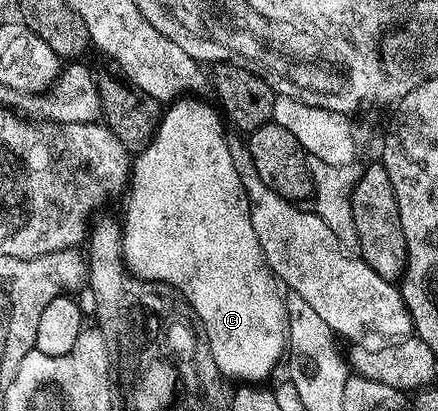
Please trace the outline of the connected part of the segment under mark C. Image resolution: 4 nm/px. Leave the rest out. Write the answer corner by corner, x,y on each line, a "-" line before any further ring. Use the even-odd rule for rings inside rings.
181,98
170,103
164,109
161,125
153,135
153,141
142,152
136,153
131,164
131,179
127,185
129,201
125,204
125,218
123,217
124,233
122,236
125,263
130,272
134,272
139,278
153,280
156,284
169,284
177,292
181,292
182,298
190,301
201,328
205,331
205,340
210,346
210,352
214,356
215,365
222,377
229,375
241,380
239,382
265,382
273,372
273,366
282,361
286,353
286,341
289,338
288,320
285,313
285,297
279,287
279,281
269,268
267,258
263,258
263,246
259,246
259,238
255,238
255,229
251,227
251,210
247,202
247,194
243,190
243,182
239,178
239,170
235,170
233,161
233,148
225,141
226,121
222,113
212,103
204,104
201,98

